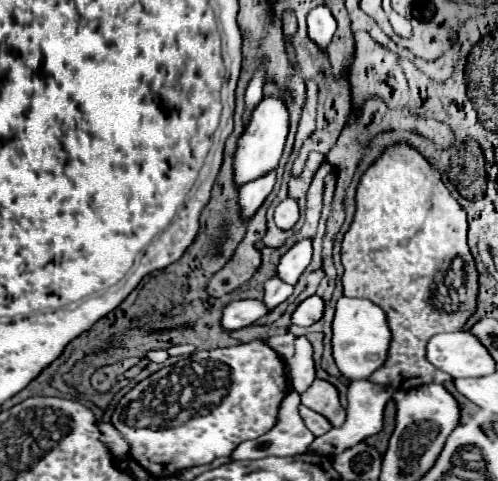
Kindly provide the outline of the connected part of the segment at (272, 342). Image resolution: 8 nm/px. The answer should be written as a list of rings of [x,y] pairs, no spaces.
[[[287,333],[285,335],[277,335],[268,337],[265,339],[265,342],[276,352],[278,352],[279,356],[287,361],[288,359],[292,358],[295,353],[294,341],[296,336]]]

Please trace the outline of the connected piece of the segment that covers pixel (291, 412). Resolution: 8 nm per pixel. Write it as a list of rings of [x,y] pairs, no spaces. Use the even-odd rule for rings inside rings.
[[[290,392],[286,400],[282,400],[280,416],[276,426],[262,434],[258,440],[242,442],[232,454],[230,460],[258,460],[268,456],[298,456],[308,450],[314,440],[314,434],[304,426],[300,414],[300,396]]]

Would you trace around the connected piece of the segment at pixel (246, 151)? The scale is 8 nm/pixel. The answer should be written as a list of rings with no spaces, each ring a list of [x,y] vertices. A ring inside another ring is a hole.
[[[268,94],[262,98],[258,108],[254,110],[252,124],[248,124],[246,132],[238,140],[238,148],[234,154],[234,182],[238,186],[256,180],[258,176],[274,170],[280,162],[286,138],[290,130],[290,116],[288,116],[288,106],[282,96],[278,94]]]

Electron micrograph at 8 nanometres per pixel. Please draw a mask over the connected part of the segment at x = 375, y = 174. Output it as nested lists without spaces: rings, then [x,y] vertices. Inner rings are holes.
[[[396,142],[384,148],[374,164],[362,174],[356,188],[356,214],[342,240],[342,284],[344,296],[370,298],[378,304],[386,312],[392,330],[388,360],[382,370],[372,376],[374,382],[394,390],[409,390],[428,382],[444,384],[450,380],[450,376],[426,360],[426,344],[436,334],[462,330],[476,310],[478,272],[466,244],[466,230],[466,212],[450,196],[440,172],[408,142]]]

